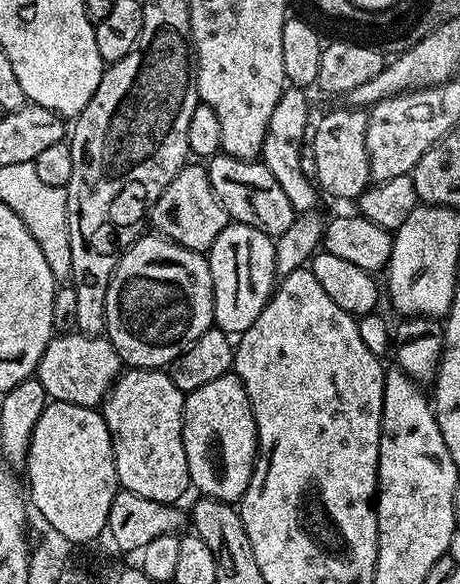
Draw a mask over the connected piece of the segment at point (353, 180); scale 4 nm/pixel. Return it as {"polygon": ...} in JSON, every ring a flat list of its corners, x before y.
{"polygon":[[343,109,340,112,330,113,318,125,316,125,317,123,313,125,314,170,312,176,317,187,325,195,327,192,328,195,335,196,338,200,354,202,367,189,368,183,371,181,370,163,366,154,367,113,362,110]]}

